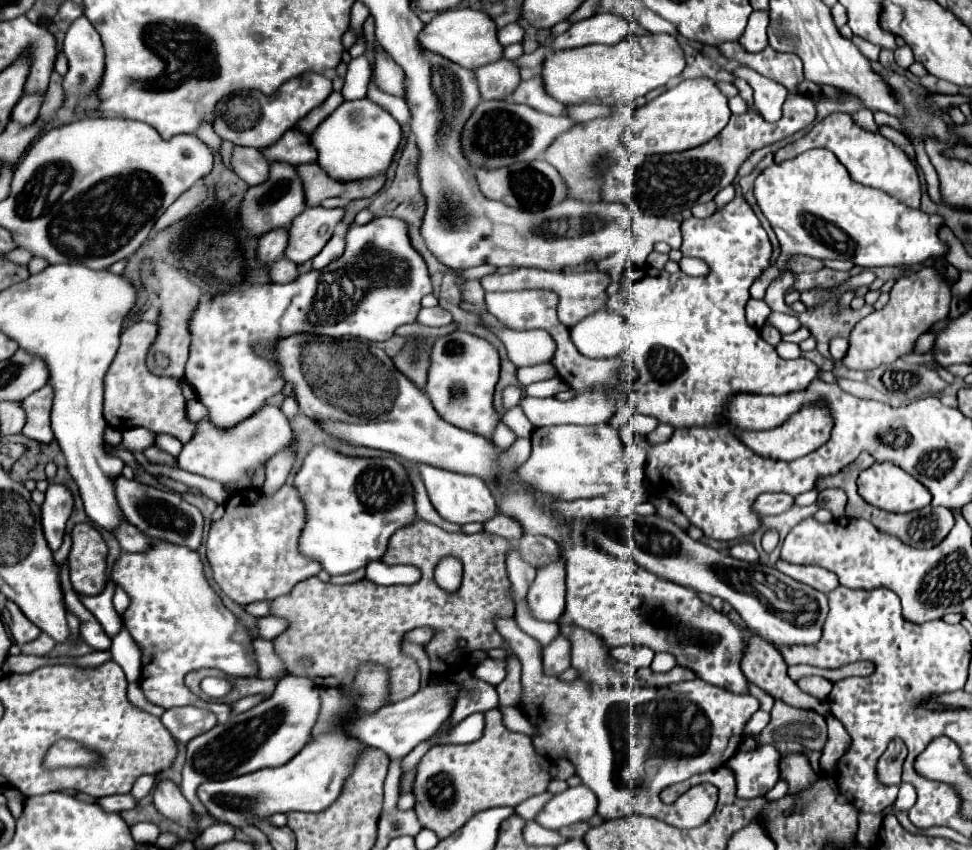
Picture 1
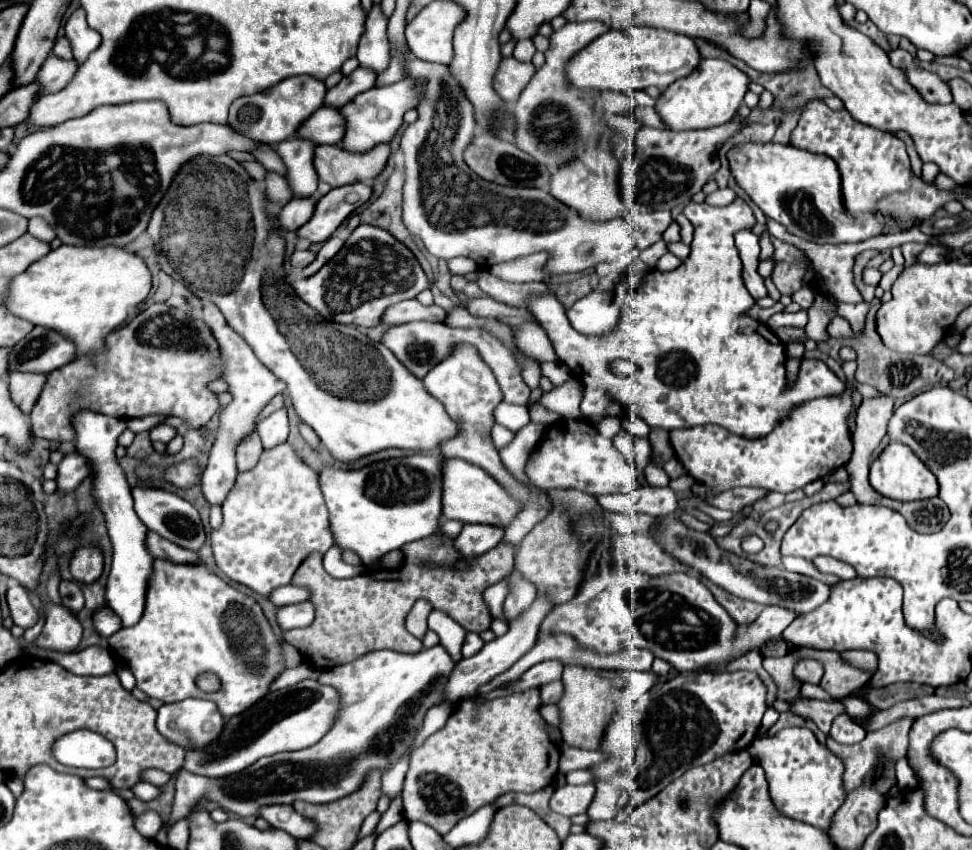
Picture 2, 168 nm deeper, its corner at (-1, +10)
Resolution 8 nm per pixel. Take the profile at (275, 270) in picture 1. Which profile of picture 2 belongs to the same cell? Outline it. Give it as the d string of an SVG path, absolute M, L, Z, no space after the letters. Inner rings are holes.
M297 249L297 251L291 255L291 265L293 265L295 269L303 269L303 267L307 267L307 265L313 263L313 261L315 261L315 253L309 251L309 249L305 249L305 251Z

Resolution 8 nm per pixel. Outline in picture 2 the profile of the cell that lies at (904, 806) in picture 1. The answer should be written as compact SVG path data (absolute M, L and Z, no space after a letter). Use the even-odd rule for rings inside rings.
M903 757L903 759L899 759L897 763L895 763L895 775L897 775L897 783L899 783L899 789L909 789L909 787L917 787L917 783L915 783L915 779L913 779L913 769L909 767L909 763L907 763L907 759Z

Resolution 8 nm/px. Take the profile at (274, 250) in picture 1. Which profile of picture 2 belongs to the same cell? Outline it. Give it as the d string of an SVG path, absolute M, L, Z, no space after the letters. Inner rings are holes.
M293 197L277 215L279 225L289 231L299 229L313 217L313 205L317 205L317 197Z

